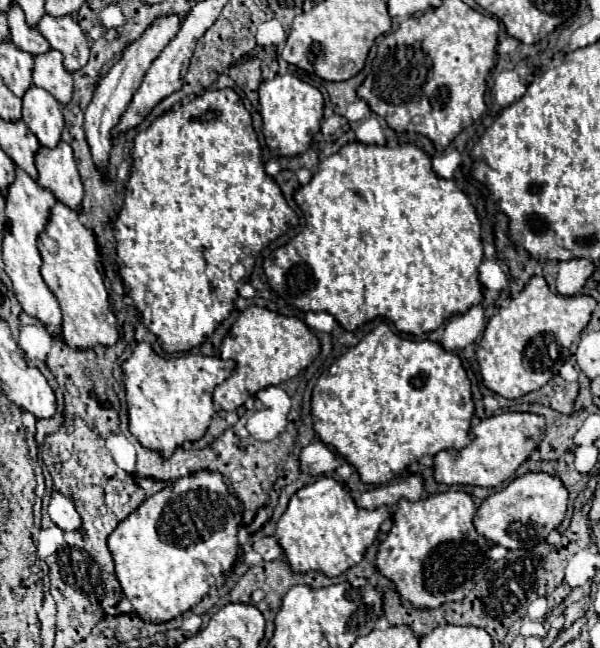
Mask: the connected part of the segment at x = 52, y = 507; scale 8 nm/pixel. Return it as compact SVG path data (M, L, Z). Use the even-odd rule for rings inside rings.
M53 491L47 513L53 519L53 523L63 531L77 531L81 527L81 517L79 517L73 501L69 497L61 495L59 491Z

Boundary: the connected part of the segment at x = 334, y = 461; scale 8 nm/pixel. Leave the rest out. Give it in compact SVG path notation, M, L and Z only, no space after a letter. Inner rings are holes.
M319 439L301 449L301 471L309 475L325 475L341 465L341 457Z

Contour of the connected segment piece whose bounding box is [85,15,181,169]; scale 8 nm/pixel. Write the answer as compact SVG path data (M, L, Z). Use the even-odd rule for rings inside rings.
M167 15L167 17L159 17L135 43L131 43L123 57L111 67L111 71L99 81L95 95L85 111L85 135L87 135L87 143L91 149L91 155L97 163L99 169L105 169L107 165L107 157L109 157L109 149L111 149L111 129L119 123L121 115L125 113L125 109L131 103L131 97L135 95L135 91L139 89L145 73L149 71L151 63L159 57L159 53L169 45L169 41L175 37L175 33L179 31L181 19L175 15Z

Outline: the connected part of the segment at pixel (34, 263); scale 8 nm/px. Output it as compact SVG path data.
M15 167L15 181L7 187L7 193L5 193L5 217L9 221L9 227L5 229L5 235L3 235L5 273L13 281L13 291L23 311L37 317L43 325L59 327L59 329L51 329L51 333L55 337L61 337L61 309L59 309L57 297L49 291L49 287L45 285L39 273L41 255L37 249L37 237L43 231L53 205L55 205L55 195L49 189L41 187L21 167Z

